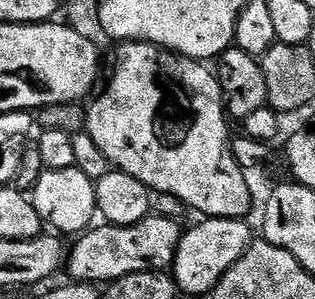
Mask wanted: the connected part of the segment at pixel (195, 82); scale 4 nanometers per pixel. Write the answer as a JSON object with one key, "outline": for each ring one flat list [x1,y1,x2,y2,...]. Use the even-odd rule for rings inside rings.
{"outline":[[123,42,117,47,119,50,114,54,114,71,110,74,110,83,106,86,106,91,89,103,86,110,86,129,85,133,90,134,94,141,94,146,102,150,102,154,111,163,111,167,123,170,128,176,136,176,140,184,144,184,155,195,171,194,174,198,179,198,186,206,191,206,194,210,199,210,200,215,209,218,236,218,245,219,250,213,251,199,248,190,247,171,242,169,242,165,236,160,234,147,232,145,232,133,230,134,231,123,228,121,228,115,222,97,222,89,218,83,217,77,212,73,209,65,193,58,183,58,181,54,176,54,162,49,161,46,153,46,150,42]]}

